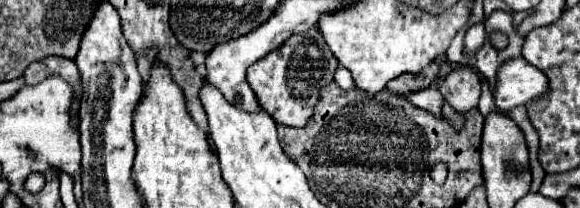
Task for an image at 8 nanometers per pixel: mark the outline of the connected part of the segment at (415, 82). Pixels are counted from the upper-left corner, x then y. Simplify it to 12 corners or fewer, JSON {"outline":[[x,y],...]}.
{"outline":[[431,62],[419,74],[401,74],[387,84],[389,92],[427,88],[439,66]]}

